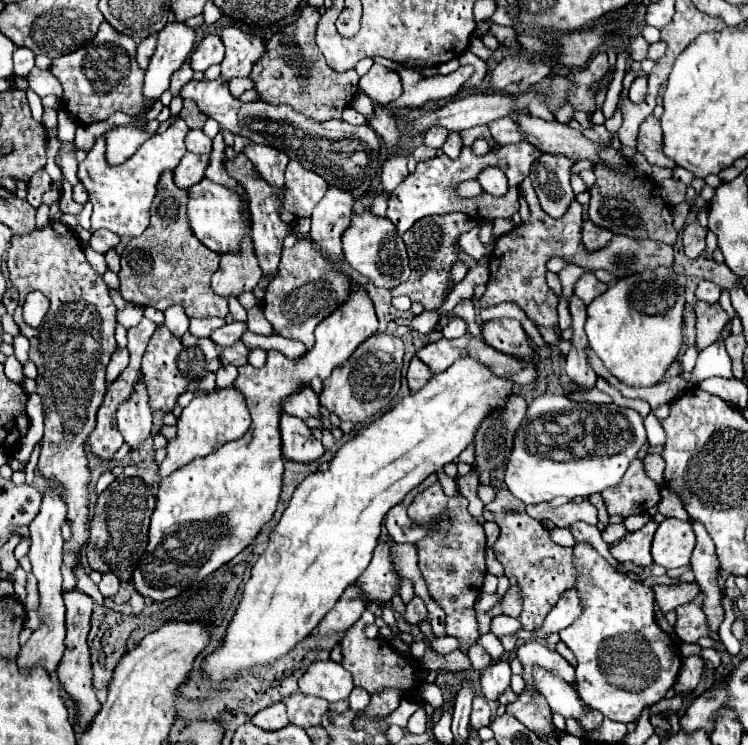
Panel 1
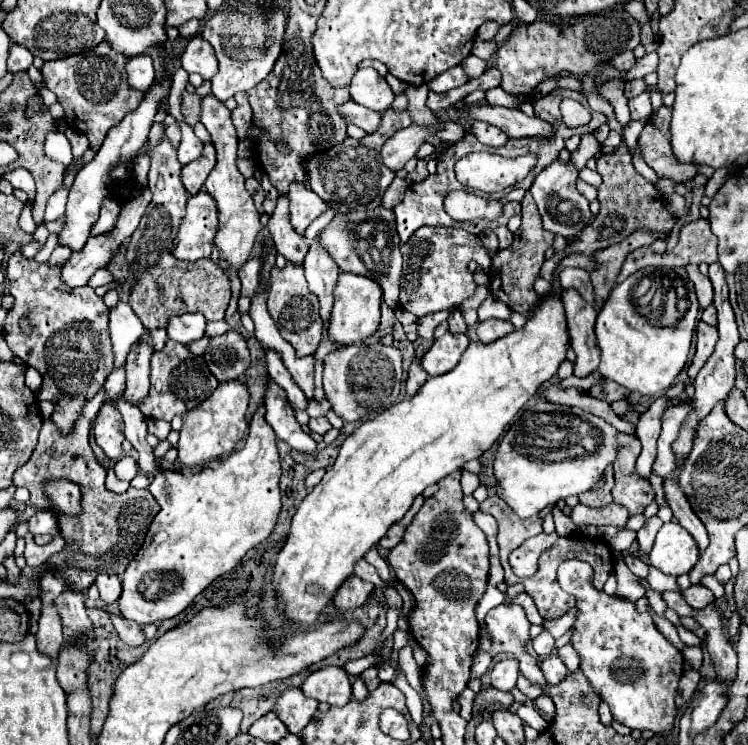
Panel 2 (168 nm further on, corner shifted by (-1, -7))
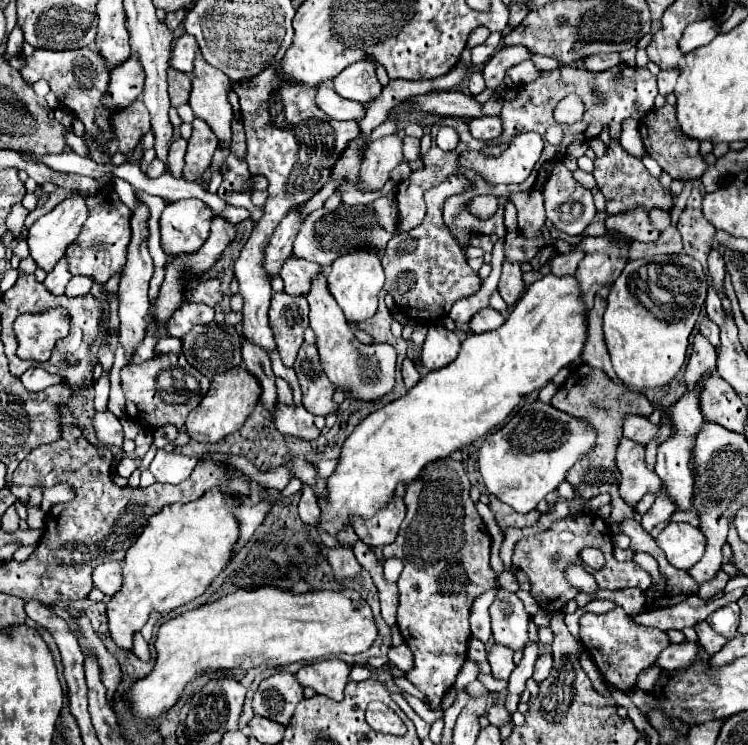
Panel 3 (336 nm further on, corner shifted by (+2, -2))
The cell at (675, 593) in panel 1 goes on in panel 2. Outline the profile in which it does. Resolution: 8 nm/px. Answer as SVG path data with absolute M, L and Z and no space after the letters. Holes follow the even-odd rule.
M692 585L692 587L688 587L682 595L684 595L686 603L688 603L690 607L694 607L694 609L704 609L704 607L708 607L710 603L716 601L714 593L712 593L708 587L704 587L704 585Z

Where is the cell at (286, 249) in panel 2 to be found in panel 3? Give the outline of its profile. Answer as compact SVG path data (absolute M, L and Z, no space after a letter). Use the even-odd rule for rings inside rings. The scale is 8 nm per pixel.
M289 256L285 260L285 266L281 268L281 278L285 282L285 292L287 294L307 294L311 286L311 276L321 272L321 266L307 262L303 258L293 258Z

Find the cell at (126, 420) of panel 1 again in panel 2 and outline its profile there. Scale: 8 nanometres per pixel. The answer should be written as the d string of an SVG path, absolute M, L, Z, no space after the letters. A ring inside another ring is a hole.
M144 333L140 341L136 341L130 347L130 353L126 357L126 391L124 397L132 401L134 405L148 395L148 371L150 371L150 355L154 353L150 335Z

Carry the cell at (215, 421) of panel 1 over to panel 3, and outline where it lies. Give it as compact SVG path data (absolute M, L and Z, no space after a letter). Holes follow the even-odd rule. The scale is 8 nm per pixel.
M227 370L221 372L213 378L209 392L205 394L205 398L201 400L201 404L189 412L187 420L185 420L185 428L191 440L197 442L221 442L227 434L237 432L243 422L247 420L247 416L251 414L255 402L259 400L261 394L261 386L259 382L247 372L247 370Z

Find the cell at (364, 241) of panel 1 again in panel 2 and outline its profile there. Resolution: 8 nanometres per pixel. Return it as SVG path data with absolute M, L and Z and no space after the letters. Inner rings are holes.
M376 207L366 211L348 211L346 215L338 213L330 225L326 225L320 233L320 245L328 251L340 271L356 273L374 279L382 291L388 307L398 309L398 293L400 293L400 275L402 275L402 255L400 255L400 237L396 233L396 217L392 209Z

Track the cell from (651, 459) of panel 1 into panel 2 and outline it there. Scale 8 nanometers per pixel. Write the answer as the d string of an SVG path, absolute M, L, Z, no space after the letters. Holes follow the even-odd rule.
M656 399L650 405L650 409L638 419L636 435L642 443L642 453L638 457L636 469L644 477L648 477L650 471L652 471L652 463L656 459L656 441L658 441L658 435L660 435L660 419L662 419L662 413L666 411L668 405L672 405L672 403L666 403L664 399Z

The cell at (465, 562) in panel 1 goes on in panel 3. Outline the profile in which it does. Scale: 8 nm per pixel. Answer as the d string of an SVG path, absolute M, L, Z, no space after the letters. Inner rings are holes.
M443 458L425 466L419 474L417 482L407 486L405 504L407 516L401 524L401 530L393 544L383 546L383 558L401 558L403 572L397 580L399 586L399 610L397 610L397 626L405 638L405 644L415 654L415 666L405 678L423 692L425 702L433 710L441 710L445 694L451 690L461 666L467 660L467 644L471 638L469 628L469 610L473 600L495 584L495 572L489 566L489 548L491 536L475 510L473 500L469 498L469 478L461 462L453 458Z

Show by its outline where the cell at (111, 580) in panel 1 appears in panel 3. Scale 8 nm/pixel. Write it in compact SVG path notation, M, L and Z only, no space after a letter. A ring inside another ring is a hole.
M105 562L93 570L93 584L99 588L105 598L111 598L121 590L121 564L119 562Z

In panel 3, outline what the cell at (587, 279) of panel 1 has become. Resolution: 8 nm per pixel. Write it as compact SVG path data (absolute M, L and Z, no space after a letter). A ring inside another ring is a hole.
M569 252L569 254L559 254L553 258L551 262L551 272L555 276L571 276L577 270L577 264L581 262L581 258L585 256L585 252Z

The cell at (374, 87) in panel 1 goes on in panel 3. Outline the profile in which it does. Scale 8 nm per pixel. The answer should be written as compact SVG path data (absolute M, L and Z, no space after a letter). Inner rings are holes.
M357 62L347 66L335 80L333 90L347 98L361 104L369 104L371 100L381 96L383 86L375 76L375 66L369 62Z

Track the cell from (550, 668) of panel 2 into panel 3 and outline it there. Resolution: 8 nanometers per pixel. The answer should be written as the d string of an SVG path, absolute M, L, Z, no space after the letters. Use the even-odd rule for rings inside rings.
M547 652L547 654L541 654L537 658L537 664L535 664L535 672L533 672L533 678L535 680L545 680L553 670L553 656Z

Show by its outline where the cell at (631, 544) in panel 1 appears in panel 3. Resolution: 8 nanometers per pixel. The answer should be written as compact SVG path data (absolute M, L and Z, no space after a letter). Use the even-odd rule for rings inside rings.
M657 496L657 500L653 502L653 506L649 508L649 512L643 514L643 520L641 520L641 526L645 528L645 532L651 532L657 524L669 520L669 516L675 512L675 506L669 498L665 496Z

